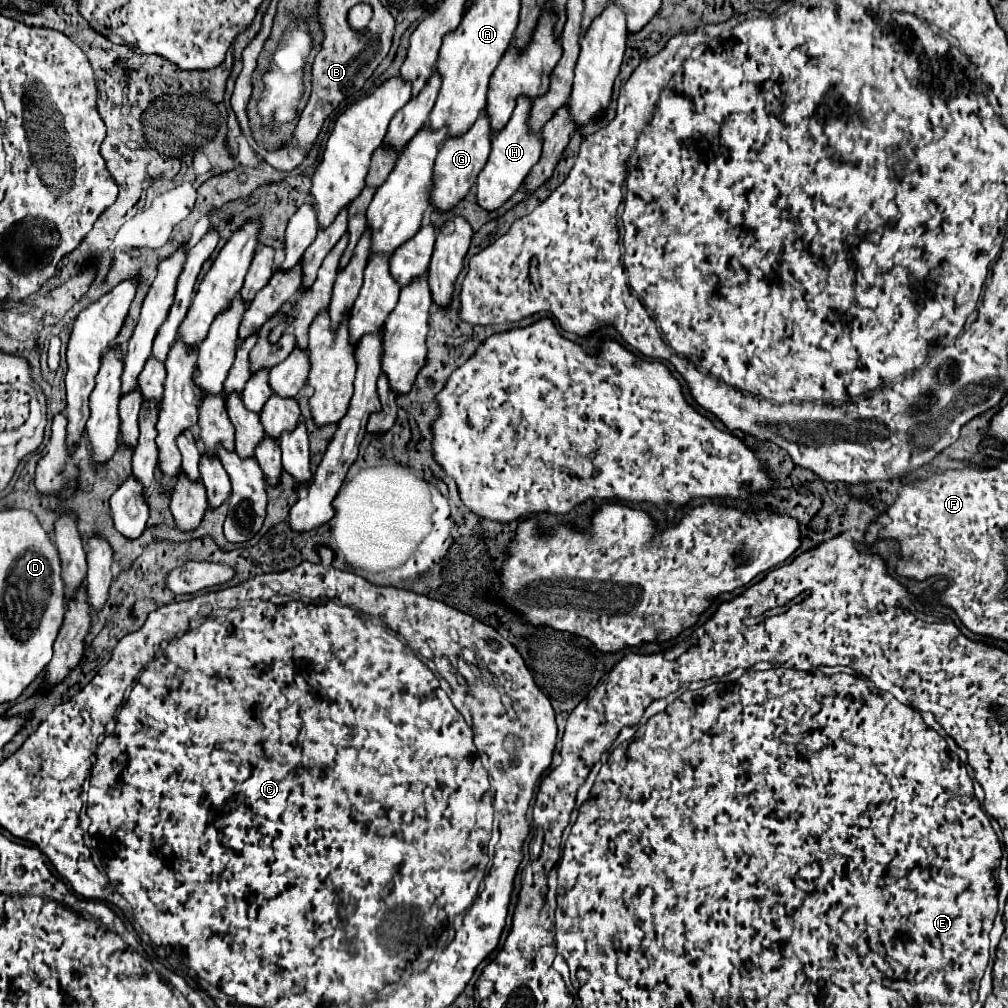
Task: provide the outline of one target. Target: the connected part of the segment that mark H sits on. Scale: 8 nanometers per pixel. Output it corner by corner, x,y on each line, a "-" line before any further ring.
520,95
518,105
516,105
508,125
492,137
492,153
488,157
488,163
484,165
484,169
480,171
480,175
476,179
478,205
488,209
488,211
494,211
504,201
508,201
518,191
518,187
524,183
524,179
528,177
528,173
536,165
536,161
540,159
542,131
532,131
530,107
532,107
532,101
526,95

